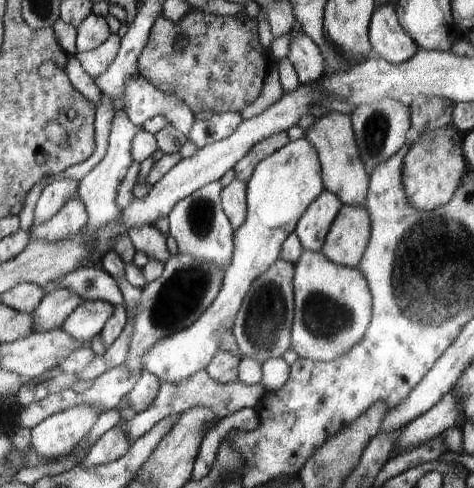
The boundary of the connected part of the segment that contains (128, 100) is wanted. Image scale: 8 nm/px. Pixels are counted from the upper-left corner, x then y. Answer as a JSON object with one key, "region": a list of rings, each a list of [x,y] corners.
{"region":[[[141,75],[128,80],[124,108],[136,126],[141,126],[155,115],[163,115],[169,124],[187,136],[195,123],[195,113],[190,110],[186,101],[175,94],[167,94]]]}

